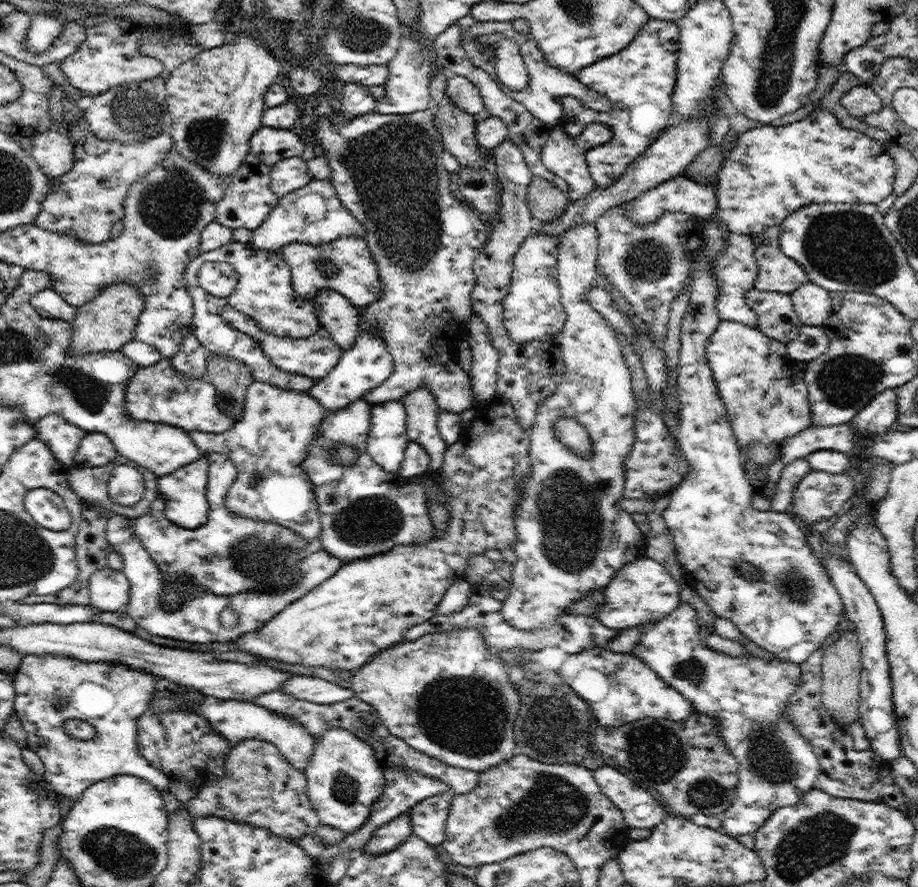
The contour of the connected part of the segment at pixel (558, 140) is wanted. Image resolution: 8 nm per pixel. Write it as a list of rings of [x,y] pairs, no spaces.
[[[601,122],[589,124],[583,133],[577,137],[570,137],[560,124],[551,127],[547,143],[541,152],[541,159],[548,167],[548,170],[551,170],[568,183],[569,192],[567,194],[569,204],[574,201],[579,201],[579,198],[582,198],[597,188],[592,175],[589,173],[589,166],[585,154],[590,147],[608,142],[611,134],[612,131],[609,129],[609,126]]]

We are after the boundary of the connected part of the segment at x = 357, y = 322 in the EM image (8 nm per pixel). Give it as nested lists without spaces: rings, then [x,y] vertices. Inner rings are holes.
[[[321,288],[312,304],[318,314],[320,327],[324,327],[332,341],[343,351],[350,350],[361,332],[362,319],[359,308],[353,306],[335,290]]]

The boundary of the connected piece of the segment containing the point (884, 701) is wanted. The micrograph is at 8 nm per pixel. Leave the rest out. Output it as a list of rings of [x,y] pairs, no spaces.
[[[824,555],[824,568],[828,568],[828,577],[843,600],[845,612],[857,634],[861,646],[862,672],[859,682],[859,722],[865,728],[865,735],[869,740],[868,748],[873,750],[884,760],[893,761],[900,758],[901,742],[898,723],[892,700],[892,679],[889,671],[889,660],[886,650],[886,633],[883,627],[883,616],[879,606],[857,574],[850,569],[850,565],[837,555]]]

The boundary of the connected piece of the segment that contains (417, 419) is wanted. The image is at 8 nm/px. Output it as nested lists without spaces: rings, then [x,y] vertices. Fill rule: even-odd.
[[[421,386],[405,394],[401,401],[404,403],[407,414],[408,441],[420,444],[429,454],[431,460],[429,471],[440,469],[448,445],[438,432],[437,418],[440,408],[435,396],[425,386]]]

